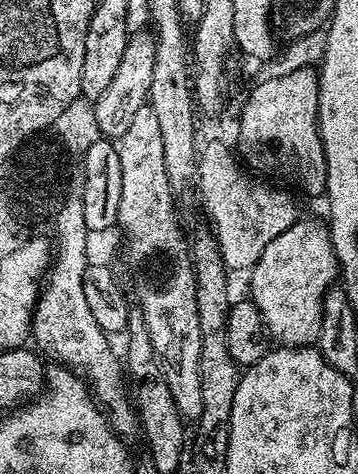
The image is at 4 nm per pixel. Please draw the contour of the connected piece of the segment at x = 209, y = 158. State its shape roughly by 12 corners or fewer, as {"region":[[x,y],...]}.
{"region":[[218,139],[196,189],[229,270],[253,268],[300,217],[291,192]]}

